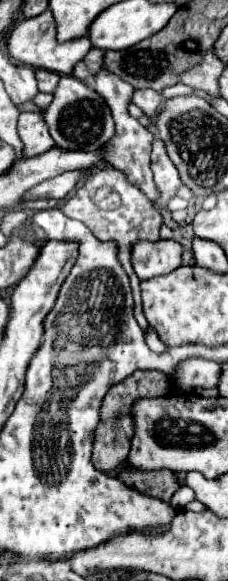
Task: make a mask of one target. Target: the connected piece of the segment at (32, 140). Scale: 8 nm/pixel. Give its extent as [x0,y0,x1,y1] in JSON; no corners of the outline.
[17,111,56,158]

